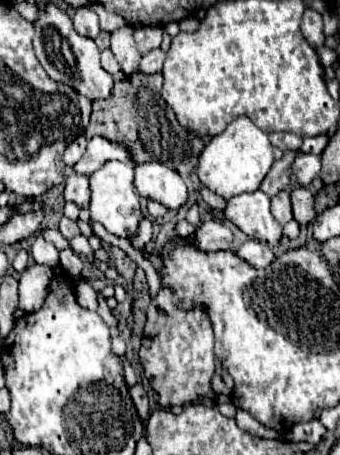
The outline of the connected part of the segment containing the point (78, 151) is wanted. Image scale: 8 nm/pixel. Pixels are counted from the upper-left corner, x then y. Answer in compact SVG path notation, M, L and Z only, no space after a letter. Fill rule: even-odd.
M78 136L78 138L66 148L66 152L64 152L64 164L72 168L72 166L80 160L80 156L84 154L84 150L86 150L86 138L84 138L84 136Z

